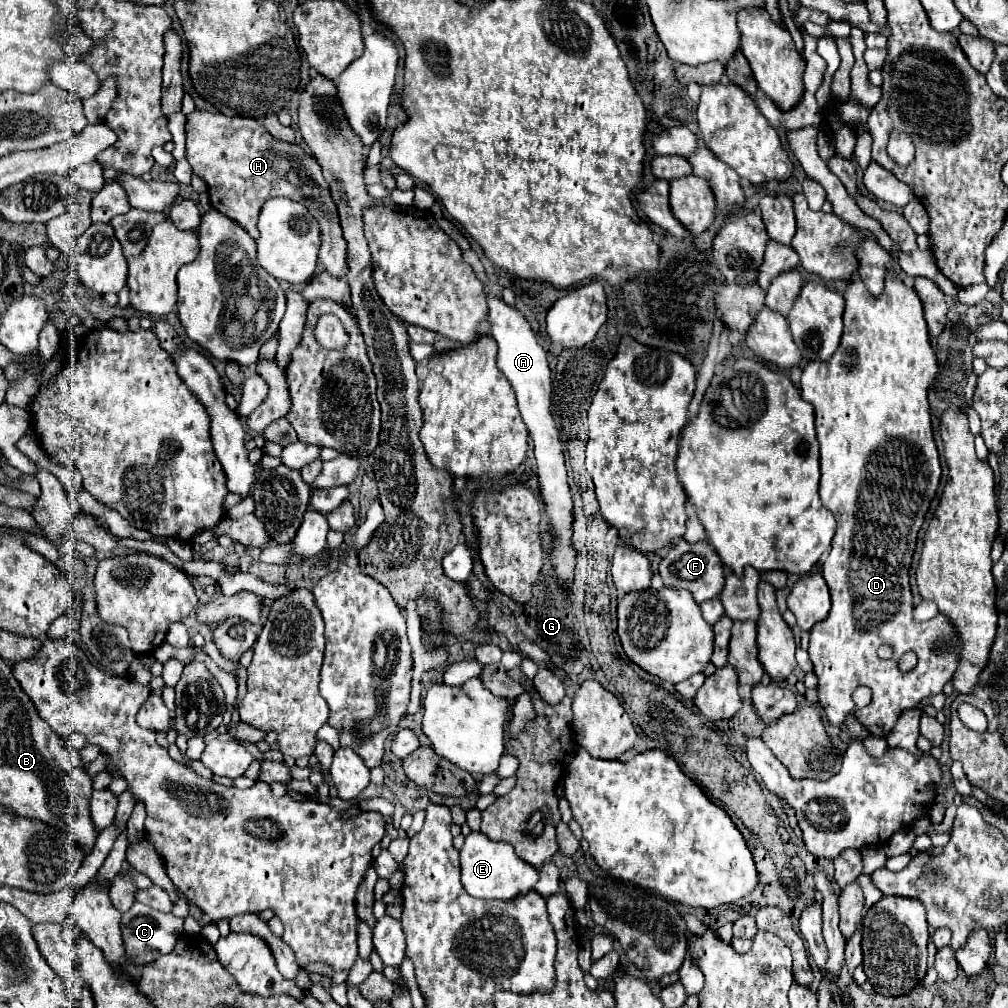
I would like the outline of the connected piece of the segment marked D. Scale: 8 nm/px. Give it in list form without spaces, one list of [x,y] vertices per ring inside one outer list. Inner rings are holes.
[[[886,274],[886,278],[884,278],[884,292],[880,294],[880,296],[872,296],[868,290],[866,290],[866,286],[864,286],[864,282],[858,278],[858,276],[852,276],[850,280],[848,280],[848,288],[846,288],[846,292],[844,292],[844,302],[846,302],[846,308],[844,308],[844,334],[842,334],[842,340],[840,340],[840,346],[838,346],[838,350],[834,352],[834,356],[830,358],[830,360],[826,360],[826,362],[808,362],[806,366],[804,366],[804,372],[802,372],[802,382],[800,382],[800,394],[802,394],[802,398],[806,400],[806,402],[810,402],[812,406],[814,406],[814,414],[816,414],[816,438],[818,438],[818,444],[820,444],[820,500],[822,500],[822,504],[834,514],[834,518],[836,518],[836,534],[834,534],[834,538],[832,538],[832,550],[830,550],[830,554],[828,554],[828,558],[826,558],[826,574],[824,574],[824,566],[822,566],[822,576],[824,576],[824,580],[828,582],[828,588],[830,588],[830,596],[832,596],[832,610],[830,610],[830,614],[828,614],[828,618],[826,620],[822,620],[822,622],[818,622],[812,630],[810,630],[810,646],[808,646],[808,654],[810,654],[810,660],[812,660],[812,664],[814,664],[814,674],[816,674],[816,678],[818,678],[818,702],[820,702],[820,706],[824,708],[824,712],[826,712],[826,718],[828,718],[828,722],[830,724],[834,724],[834,726],[838,726],[838,728],[842,728],[842,724],[846,722],[846,718],[848,716],[854,716],[872,736],[878,736],[878,738],[886,738],[890,732],[892,732],[892,728],[894,728],[894,724],[896,724],[896,720],[898,720],[898,716],[906,710],[906,708],[916,708],[926,696],[934,696],[934,694],[940,694],[942,692],[942,688],[944,688],[944,684],[946,682],[950,682],[950,678],[952,678],[952,674],[954,674],[954,670],[956,670],[956,666],[958,666],[958,656],[956,656],[956,652],[958,652],[958,648],[960,648],[960,642],[958,642],[958,638],[956,638],[956,632],[954,632],[954,628],[952,628],[952,624],[948,622],[948,618],[946,616],[942,616],[942,614],[938,614],[938,620],[928,620],[928,622],[922,622],[922,624],[916,624],[914,620],[912,620],[912,610],[914,610],[914,606],[912,606],[912,592],[910,592],[910,576],[908,576],[908,570],[910,570],[910,562],[912,562],[912,556],[914,556],[914,548],[916,548],[916,540],[918,540],[918,530],[920,530],[920,526],[922,526],[922,522],[924,522],[924,514],[928,512],[928,506],[930,506],[930,502],[932,502],[932,498],[934,498],[934,494],[936,494],[936,488],[938,488],[938,482],[940,482],[940,474],[942,474],[942,468],[940,468],[940,460],[938,460],[938,450],[936,450],[936,444],[934,444],[934,438],[932,438],[932,426],[930,426],[930,412],[928,412],[928,400],[926,400],[926,394],[928,394],[928,384],[934,380],[934,376],[936,376],[936,370],[938,370],[938,364],[936,364],[936,354],[934,354],[934,350],[932,350],[932,346],[930,346],[930,336],[928,336],[928,328],[926,328],[926,320],[924,320],[924,312],[922,312],[922,302],[920,302],[920,298],[918,298],[918,294],[914,292],[914,288],[910,288],[910,286],[906,286],[904,284],[904,280],[900,280],[900,278],[894,278],[894,276],[890,276],[890,274]],[[938,638],[950,638],[950,642],[956,642],[956,652],[952,650],[952,652],[934,652],[934,648],[932,648],[932,642],[936,642]],[[882,644],[890,644],[892,648],[894,648],[894,656],[890,658],[890,660],[880,660],[878,656],[876,656],[876,650],[882,646]],[[908,650],[912,650],[912,652],[916,652],[916,656],[918,656],[918,664],[916,664],[916,668],[912,668],[908,674],[902,674],[900,670],[898,670],[898,660],[900,660],[900,656],[904,654],[904,652],[908,652]],[[858,686],[868,686],[870,690],[872,690],[872,702],[866,706],[866,708],[856,708],[856,704],[852,702],[852,692],[858,688]]]

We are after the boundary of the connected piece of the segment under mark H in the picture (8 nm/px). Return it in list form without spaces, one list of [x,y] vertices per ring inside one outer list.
[[[196,110],[186,122],[186,160],[192,172],[208,186],[212,208],[238,222],[254,240],[258,238],[258,210],[274,196],[284,196],[300,202],[320,224],[320,252],[318,262],[334,278],[344,278],[348,272],[348,246],[342,236],[336,204],[330,188],[322,178],[318,162],[298,144],[276,140],[266,132],[260,120],[228,118],[224,114],[210,114]]]

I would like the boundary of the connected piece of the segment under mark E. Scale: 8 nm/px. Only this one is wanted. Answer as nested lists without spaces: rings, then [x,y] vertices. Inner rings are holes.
[[[470,832],[460,848],[460,882],[464,890],[480,900],[510,900],[526,894],[538,882],[538,870],[522,862],[508,842],[494,842],[482,832]]]

